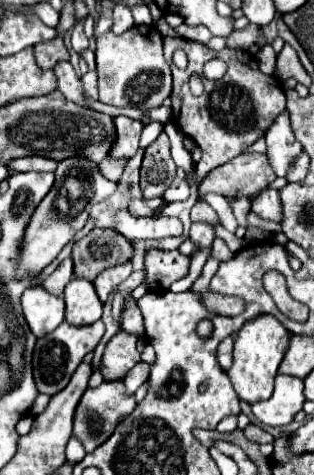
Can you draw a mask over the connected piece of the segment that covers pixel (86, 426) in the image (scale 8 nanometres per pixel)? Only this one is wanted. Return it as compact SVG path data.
M103 382L101 386L97 388L87 388L79 406L77 406L77 412L75 412L75 422L73 422L73 436L77 436L85 450L91 452L95 450L97 446L101 446L115 430L115 426L131 414L131 410L135 410L137 402L135 402L135 396L133 394L127 394L125 392L125 384L123 382Z

